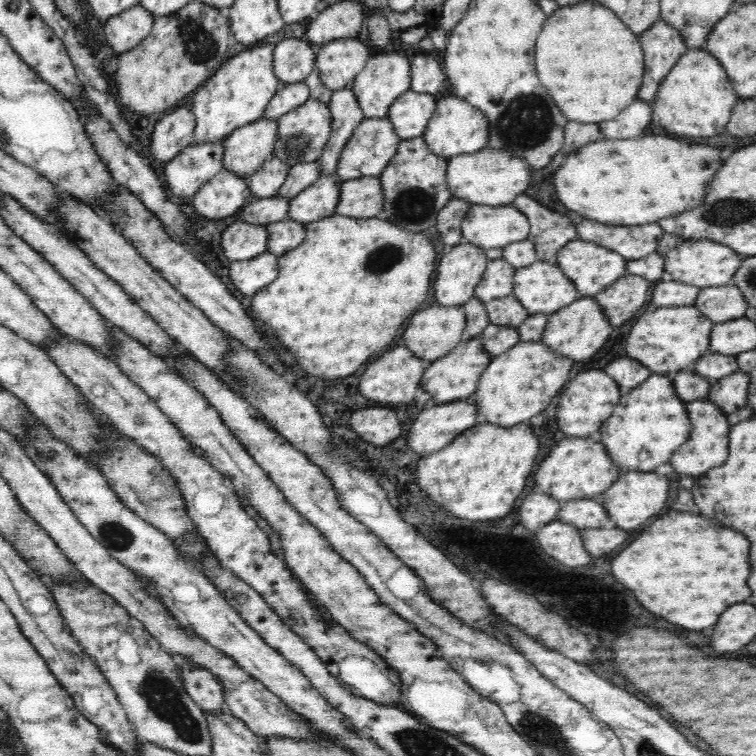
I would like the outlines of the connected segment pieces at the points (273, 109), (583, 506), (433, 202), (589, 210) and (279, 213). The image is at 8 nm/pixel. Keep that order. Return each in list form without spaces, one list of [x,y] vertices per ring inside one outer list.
[[[305,81],[283,84],[266,105],[263,117],[278,120],[283,114],[302,106],[310,99],[310,89]]]
[[[574,500],[561,505],[557,520],[572,524],[576,528],[613,528],[602,504],[594,500]]]
[[[423,136],[401,140],[396,154],[379,176],[384,208],[377,218],[414,232],[437,225],[438,214],[453,198],[446,181],[448,161],[430,152]]]
[[[644,136],[630,140],[600,140],[572,152],[560,170],[554,174],[556,196],[568,210],[608,226],[638,226],[652,224],[670,214],[678,214],[698,206],[706,194],[708,182],[722,166],[720,150],[706,144],[688,144],[666,136]]]
[[[282,197],[257,198],[253,203],[243,208],[235,219],[248,225],[267,225],[287,218],[290,212],[290,199]]]

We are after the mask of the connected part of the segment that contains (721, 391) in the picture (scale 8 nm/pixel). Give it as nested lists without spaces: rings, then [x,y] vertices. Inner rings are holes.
[[[736,370],[736,372],[720,378],[716,384],[711,385],[708,399],[724,414],[729,415],[748,405],[748,397],[749,374]]]

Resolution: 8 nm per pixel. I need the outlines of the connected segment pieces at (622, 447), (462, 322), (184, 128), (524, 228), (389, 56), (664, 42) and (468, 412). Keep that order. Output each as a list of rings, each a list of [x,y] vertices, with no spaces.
[[[651,372],[646,382],[642,382],[626,398],[622,398],[620,406],[614,408],[614,414],[604,421],[602,430],[599,431],[602,432],[602,444],[605,446],[610,460],[622,473],[650,472],[671,461],[672,455],[690,436],[691,422],[686,403],[682,402],[675,393],[673,380],[670,380],[668,375]]]
[[[434,304],[428,310],[422,310],[410,318],[410,324],[406,328],[404,346],[412,350],[414,356],[418,356],[426,365],[450,354],[462,340],[466,329],[466,311],[463,306],[440,306]]]
[[[189,100],[181,103],[156,124],[151,136],[150,154],[162,164],[170,162],[184,148],[193,144],[195,116],[189,106]]]
[[[513,204],[504,206],[470,205],[461,231],[464,241],[484,249],[504,249],[510,243],[529,238],[530,224]]]
[[[397,50],[370,57],[366,66],[356,75],[351,89],[366,118],[384,118],[396,98],[411,89],[410,60]]]
[[[658,18],[650,29],[640,34],[638,39],[642,40],[642,50],[646,58],[646,72],[644,72],[644,82],[638,92],[638,98],[648,104],[654,104],[658,86],[674,68],[678,58],[689,48],[683,42],[679,31],[661,18]]]
[[[472,398],[435,404],[423,409],[412,423],[406,444],[416,455],[424,457],[448,446],[458,434],[477,423],[477,406]]]

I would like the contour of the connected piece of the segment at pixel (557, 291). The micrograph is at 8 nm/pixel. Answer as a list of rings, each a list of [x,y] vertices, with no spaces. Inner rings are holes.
[[[536,260],[528,266],[515,269],[513,283],[513,295],[529,315],[538,313],[553,315],[571,302],[576,302],[580,297],[570,278],[560,270],[557,264],[550,264],[549,262]]]

